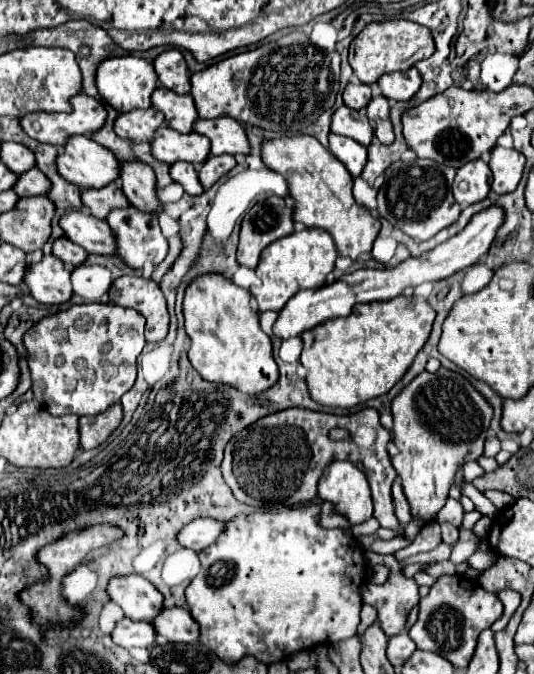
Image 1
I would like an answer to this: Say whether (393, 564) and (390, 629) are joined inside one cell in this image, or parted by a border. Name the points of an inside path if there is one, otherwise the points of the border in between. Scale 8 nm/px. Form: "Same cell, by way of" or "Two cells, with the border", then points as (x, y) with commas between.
Same cell, by way of (394, 598)

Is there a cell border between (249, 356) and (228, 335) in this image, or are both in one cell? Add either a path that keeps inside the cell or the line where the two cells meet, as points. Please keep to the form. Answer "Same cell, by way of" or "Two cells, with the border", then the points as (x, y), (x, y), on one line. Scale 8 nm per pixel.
Same cell, by way of (246, 353)

